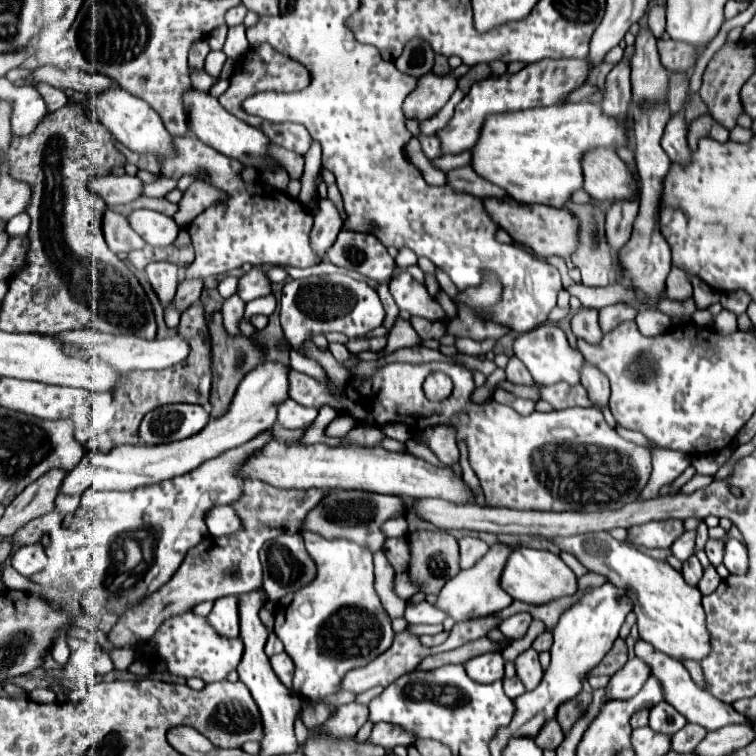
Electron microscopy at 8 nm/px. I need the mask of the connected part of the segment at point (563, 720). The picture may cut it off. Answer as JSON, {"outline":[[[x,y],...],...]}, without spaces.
{"outline":[[[574,700],[566,702],[566,704],[558,710],[558,722],[560,722],[562,730],[564,730],[564,732],[570,730],[570,726],[574,726],[574,722],[576,722],[582,714],[586,714],[586,708],[576,708]]]}

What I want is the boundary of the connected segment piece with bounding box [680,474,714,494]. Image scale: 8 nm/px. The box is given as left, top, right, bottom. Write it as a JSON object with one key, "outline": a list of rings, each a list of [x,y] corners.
{"outline":[[[695,474],[688,484],[684,484],[684,486],[682,486],[682,490],[680,490],[680,492],[684,492],[684,494],[692,494],[692,492],[696,492],[696,490],[700,490],[700,488],[708,486],[713,479],[714,476]]]}

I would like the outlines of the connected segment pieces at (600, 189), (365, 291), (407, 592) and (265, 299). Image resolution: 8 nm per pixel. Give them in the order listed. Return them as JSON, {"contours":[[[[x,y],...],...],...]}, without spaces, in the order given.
{"contours":[[[[590,150],[590,154],[582,158],[582,174],[584,190],[598,202],[630,200],[638,190],[630,168],[614,150]]],[[[344,274],[312,276],[306,280],[288,280],[280,300],[280,322],[290,346],[300,352],[310,334],[342,332],[348,338],[362,338],[370,330],[382,326],[384,308],[374,288],[364,282],[356,282]]],[[[396,574],[396,594],[402,598],[402,600],[408,600],[410,596],[414,596],[418,592],[418,586],[414,586],[414,582],[410,582],[410,574]]],[[[270,294],[270,296],[262,296],[262,298],[256,298],[256,300],[246,302],[246,312],[244,312],[244,316],[246,316],[246,318],[250,318],[250,316],[254,316],[254,314],[270,316],[274,310],[276,310],[276,298],[274,298],[274,294]]]]}

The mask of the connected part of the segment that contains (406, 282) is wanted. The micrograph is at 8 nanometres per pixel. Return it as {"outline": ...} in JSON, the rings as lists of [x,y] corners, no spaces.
{"outline":[[[406,270],[390,282],[390,294],[396,300],[400,310],[410,312],[412,316],[420,316],[426,320],[446,320],[446,312],[442,310],[436,298],[430,298],[424,284],[414,280]]]}

